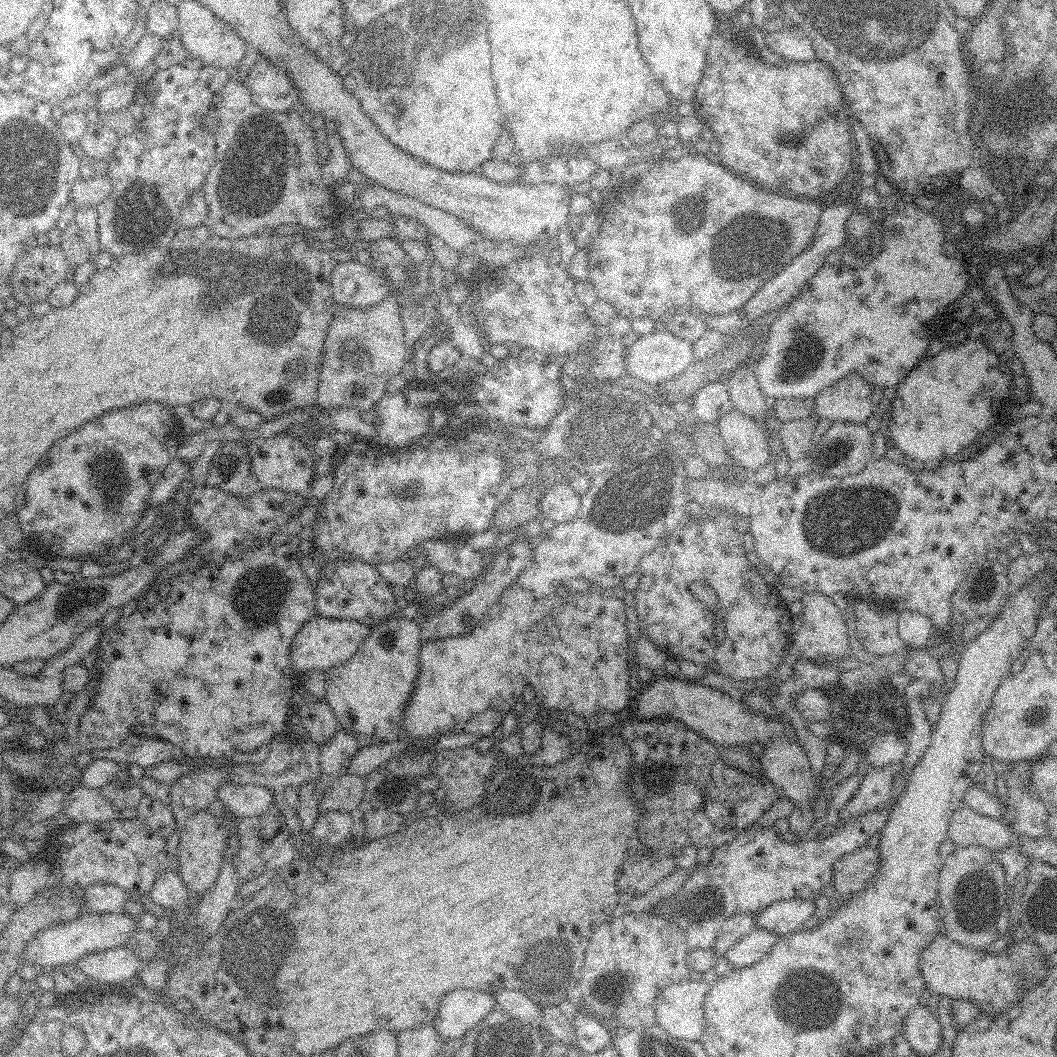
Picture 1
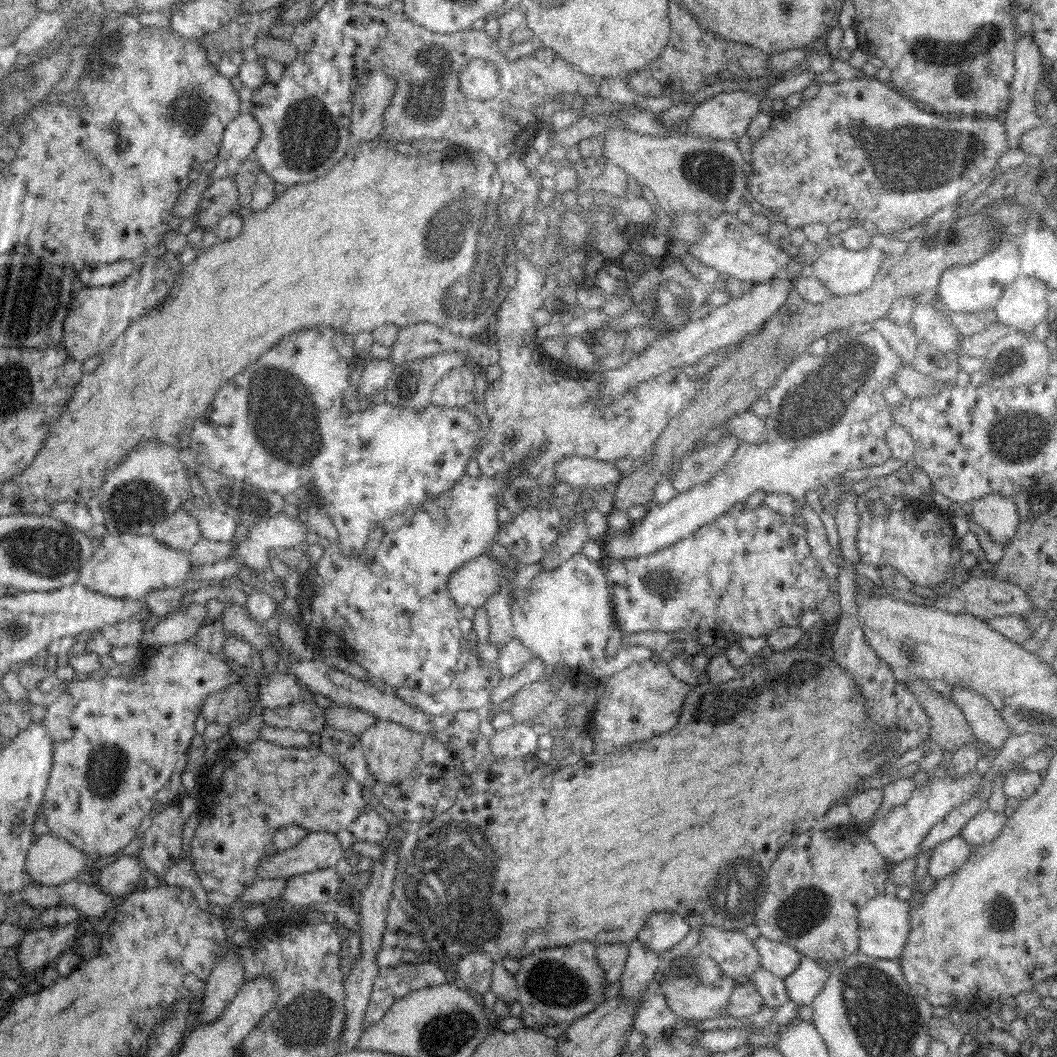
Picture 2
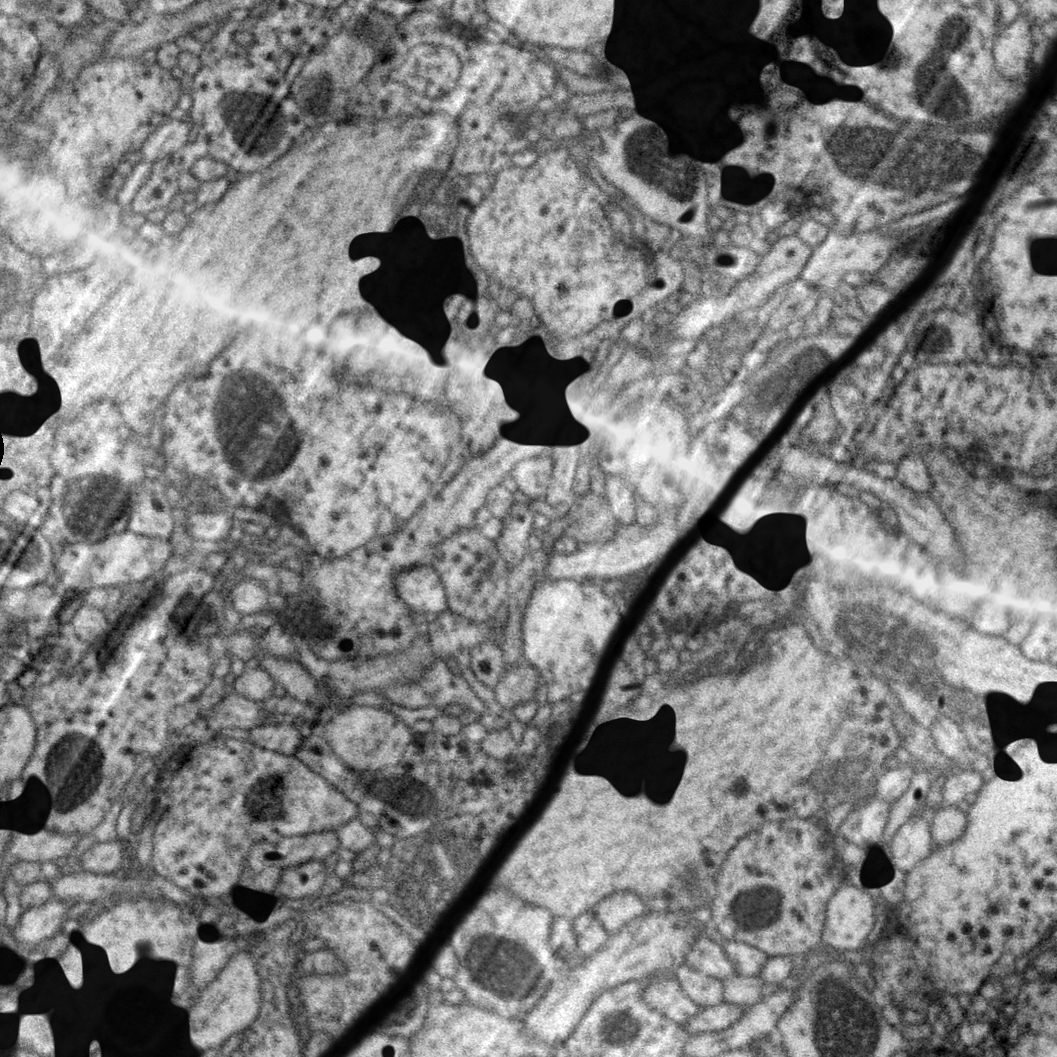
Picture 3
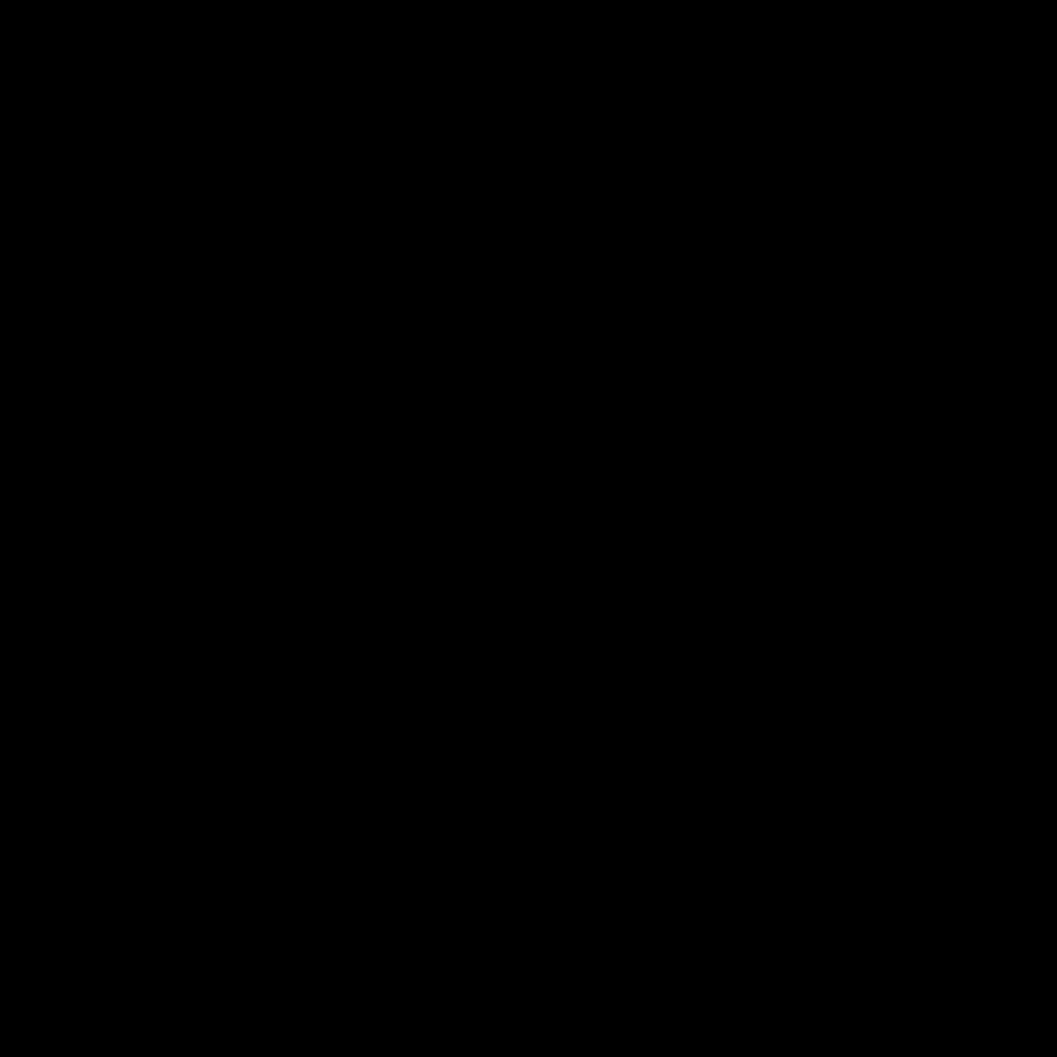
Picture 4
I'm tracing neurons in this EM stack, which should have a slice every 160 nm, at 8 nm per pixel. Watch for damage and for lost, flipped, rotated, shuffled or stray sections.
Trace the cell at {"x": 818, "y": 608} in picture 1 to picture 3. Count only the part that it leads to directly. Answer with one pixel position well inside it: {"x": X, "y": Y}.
{"x": 911, "y": 470}

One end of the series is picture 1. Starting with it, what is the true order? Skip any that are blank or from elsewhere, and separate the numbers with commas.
1, 2, 3

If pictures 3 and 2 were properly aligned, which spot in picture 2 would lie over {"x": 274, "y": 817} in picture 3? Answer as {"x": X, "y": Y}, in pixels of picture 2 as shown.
{"x": 299, "y": 813}

